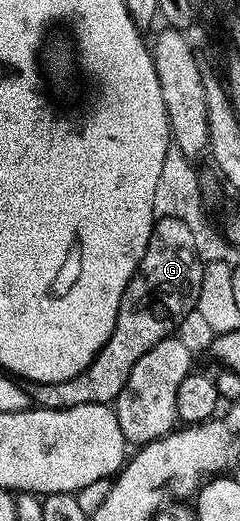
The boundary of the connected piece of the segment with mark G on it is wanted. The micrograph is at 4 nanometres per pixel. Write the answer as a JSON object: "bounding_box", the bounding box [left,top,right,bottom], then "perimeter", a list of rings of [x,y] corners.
{"bounding_box":[30,219,203,411],"perimeter":[[[160,219],[155,224],[149,249],[141,261],[139,271],[131,278],[117,313],[117,325],[113,337],[101,349],[93,365],[85,373],[64,383],[40,383],[30,388],[32,404],[36,408],[49,411],[68,411],[81,405],[113,405],[121,397],[137,361],[166,339],[172,338],[175,331],[190,315],[196,314],[201,297],[203,263],[198,256],[198,241],[190,225],[184,220]]]}

